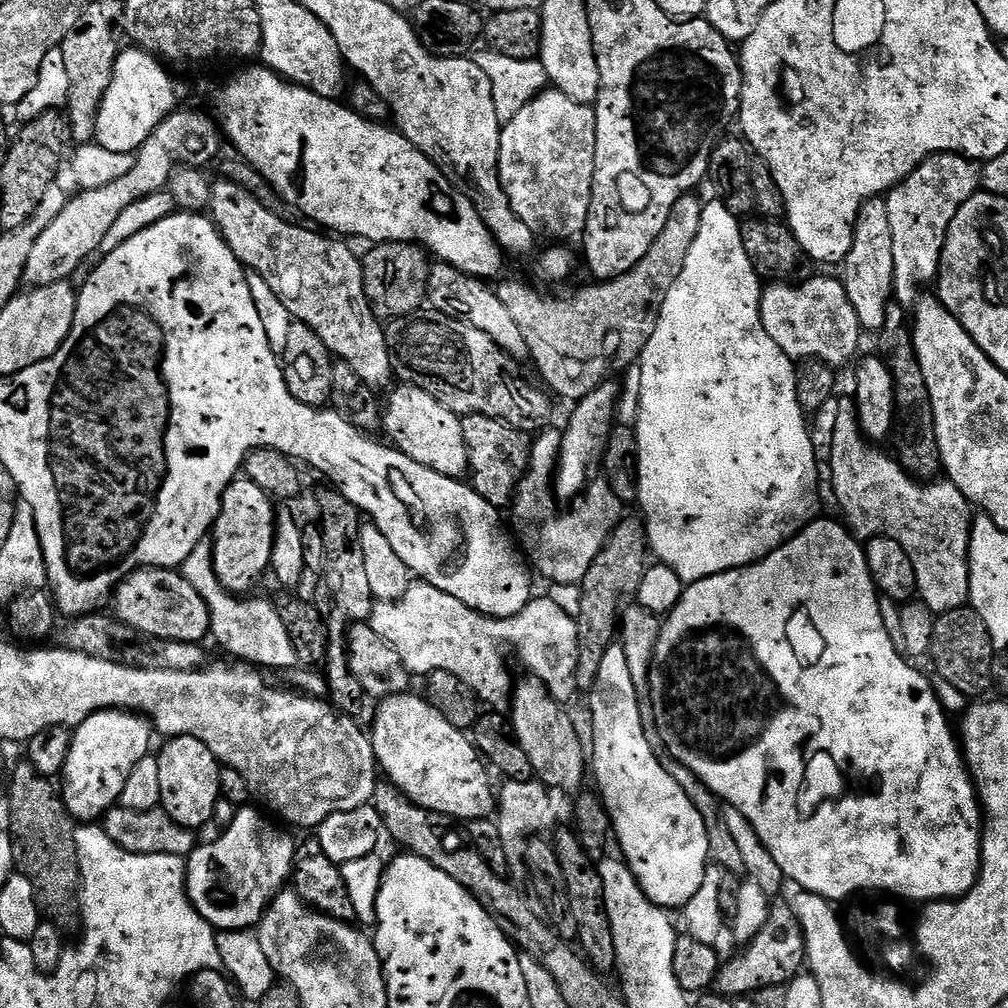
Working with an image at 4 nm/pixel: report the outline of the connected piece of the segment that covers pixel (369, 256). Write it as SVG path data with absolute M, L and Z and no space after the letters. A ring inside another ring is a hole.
M377 244L369 247L368 253L363 253L362 263L364 265L364 289L366 298L379 316L381 321L391 322L399 316L411 316L425 307L428 299L428 270L430 267L430 256L425 249L418 244Z

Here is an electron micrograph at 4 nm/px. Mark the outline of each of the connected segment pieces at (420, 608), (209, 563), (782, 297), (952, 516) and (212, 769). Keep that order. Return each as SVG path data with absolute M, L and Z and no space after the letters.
M412 582L402 598L398 598L397 601L377 603L373 607L370 623L374 634L378 634L378 638L390 642L390 646L398 650L398 658L402 658L406 670L413 677L424 678L438 670L458 674L458 678L462 678L462 682L466 682L466 686L474 690L474 694L480 701L493 709L507 709L512 698L514 676L508 673L508 668L504 665L504 647L507 644L516 648L521 662L528 667L525 669L531 675L537 676L548 687L548 692L555 700L567 702L572 695L577 695L576 667L580 653L578 650L580 625L577 617L566 614L566 610L561 610L554 601L547 598L541 598L541 600L533 598L518 614L505 620L498 620L470 610L465 604L458 602L458 598L450 598L450 594L438 590L438 586Z
M205 540L195 547L191 557L182 565L182 574L194 586L194 590L202 595L208 606L211 637L215 638L228 653L261 669L284 670L297 665L293 643L286 633L285 623L282 622L275 605L270 600L239 598L224 589L213 568L212 545L209 541Z
M816 276L805 284L800 283L772 282L763 289L760 297L762 326L766 326L766 334L778 342L778 346L792 361L821 360L823 364L841 366L859 350L862 335L858 314L854 314L854 306L850 306L844 285L839 279L831 280L828 276Z
M841 399L838 422L834 425L830 471L832 492L843 523L861 542L877 540L879 536L898 542L914 566L919 599L932 612L939 614L965 607L969 603L968 543L972 537L973 505L951 480L921 482L905 472L899 460L876 448L879 447L860 429L855 399Z
M174 736L168 744L158 752L159 785L162 790L160 807L174 822L183 828L200 830L203 824L211 825L215 814L216 803L222 799L220 794L221 763L216 755L206 746L206 742L198 742L193 736Z

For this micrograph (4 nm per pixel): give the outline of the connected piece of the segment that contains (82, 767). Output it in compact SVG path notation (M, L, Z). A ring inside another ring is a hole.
M123 710L95 712L74 730L70 758L62 773L62 795L77 822L96 822L120 803L130 770L153 751L154 729L145 717Z

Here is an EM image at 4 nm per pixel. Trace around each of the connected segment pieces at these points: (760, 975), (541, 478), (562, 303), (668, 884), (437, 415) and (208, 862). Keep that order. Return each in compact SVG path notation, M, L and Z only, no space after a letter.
M787 903L771 909L771 916L759 934L747 945L748 960L744 956L736 956L733 960L725 959L716 975L715 991L729 998L744 998L759 989L770 986L786 986L789 981L801 973L807 956L805 954L804 934L801 924L796 921L791 907Z
M541 431L531 441L532 453L528 459L528 471L524 473L524 477L516 487L515 497L510 505L510 513L512 512L510 528L529 565L537 573L540 571L548 579L548 582L552 584L580 584L586 578L590 566L594 566L594 558L598 558L598 554L611 538L613 530L620 525L621 520L625 519L626 505L620 501L618 494L614 494L607 479L600 478L600 480L593 479L584 489L582 495L571 501L570 506L565 507L568 508L565 512L560 512L559 506L561 507L561 505L558 503L558 497L554 491L554 477L560 459L561 433L552 431Z
M696 194L678 198L678 202L674 202L674 210L670 210L670 218L666 218L662 234L658 234L654 246L646 250L646 258L642 258L642 262L638 262L638 266L634 266L626 275L593 283L593 288L580 288L569 296L560 297L547 296L524 280L501 279L501 284L495 285L498 299L505 304L506 311L514 318L518 330L522 330L522 335L526 337L531 363L536 363L541 376L539 379L546 385L549 393L557 397L560 395L562 399L572 400L571 402L582 401L598 385L609 379L608 371L615 360L621 370L627 370L639 361L646 342L650 342L654 334L662 302L666 302L670 286L674 286L678 274L682 274L682 266L686 266L686 254L690 254L690 246L694 246L694 238L698 238L698 226L702 226L703 210L704 204Z
M614 642L606 650L606 654L602 658L602 666L598 670L598 678L594 682L594 686L590 689L590 696L592 696L592 744L590 740L590 768L596 771L596 784L598 795L604 802L604 808L608 812L608 818L612 821L612 830L614 833L614 840L620 843L620 848L624 851L622 856L623 863L628 865L636 876L636 880L640 883L640 889L643 890L652 903L658 905L659 908L665 910L683 909L684 905L690 902L690 898L694 898L694 894L698 894L698 886L702 886L704 875L710 863L708 855L707 830L703 824L703 818L698 810L694 808L694 803L683 793L683 790L678 786L678 782L674 780L662 768L661 762L655 757L654 750L650 748L646 742L645 731L642 726L642 717L639 714L638 694L634 686L634 678L630 678L630 665L626 663L626 654L624 653L624 646L619 642Z
M401 383L396 387L387 393L388 404L386 400L382 408L382 428L385 433L388 431L387 439L398 451L406 454L406 458L414 458L414 462L422 462L422 466L430 466L430 470L438 470L438 474L467 477L470 472L468 447L462 434L461 417L446 410L438 398L413 384Z
M241 807L233 823L219 833L221 836L217 840L212 840L209 844L201 843L193 848L186 860L190 902L198 910L198 914L202 914L202 918L206 918L206 922L210 922L213 928L220 932L255 929L272 899L285 891L286 885L292 879L292 863L296 857L297 841L291 840L283 832L283 827L275 828L271 824L273 821L259 807L252 807Z

